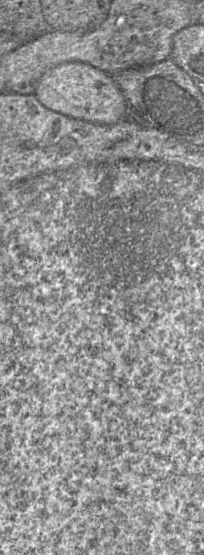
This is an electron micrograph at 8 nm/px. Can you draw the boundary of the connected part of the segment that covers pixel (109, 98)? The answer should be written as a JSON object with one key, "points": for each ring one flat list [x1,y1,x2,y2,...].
{"points":[[68,62,48,70,34,95,49,110,91,123,113,125,127,118,127,102,113,76,86,63]]}

